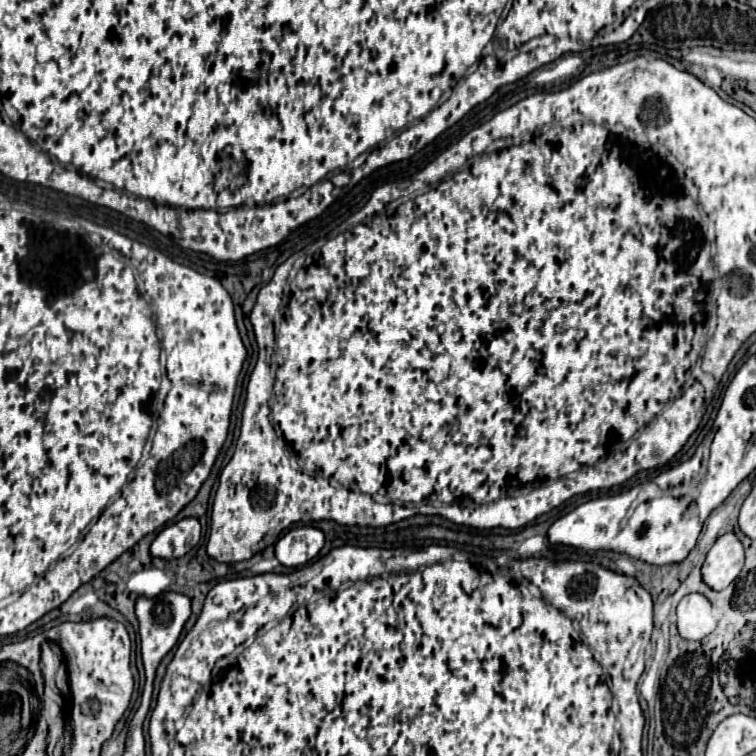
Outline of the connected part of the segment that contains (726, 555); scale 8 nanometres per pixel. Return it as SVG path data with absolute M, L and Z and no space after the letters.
M728 532L716 540L702 564L702 580L712 590L724 590L740 574L744 548L740 540Z

